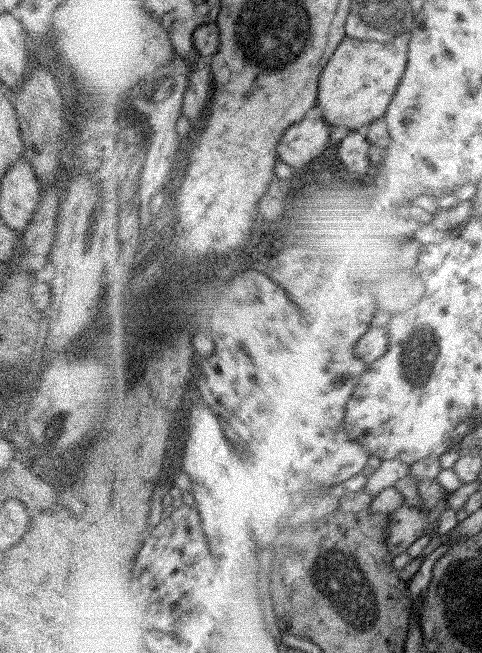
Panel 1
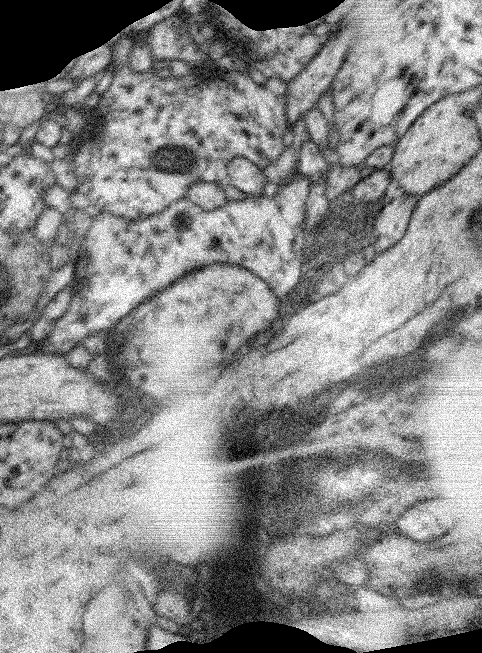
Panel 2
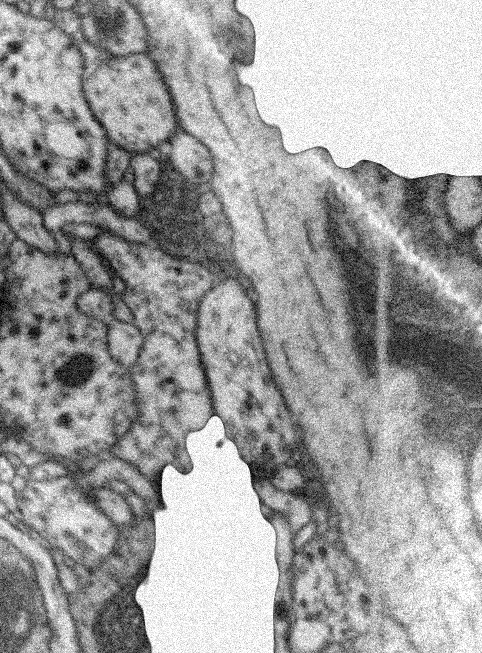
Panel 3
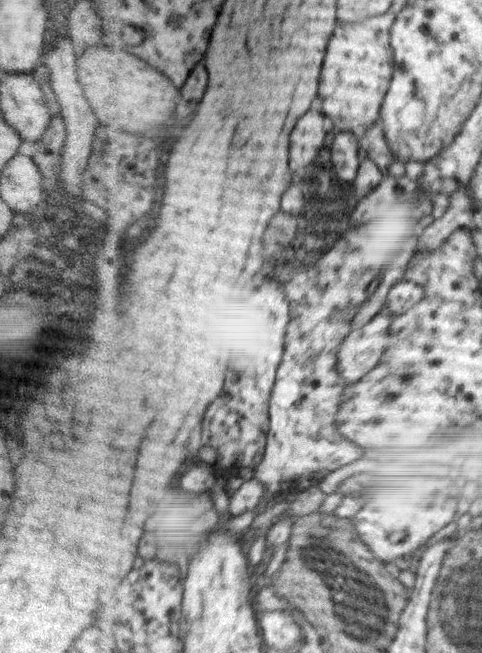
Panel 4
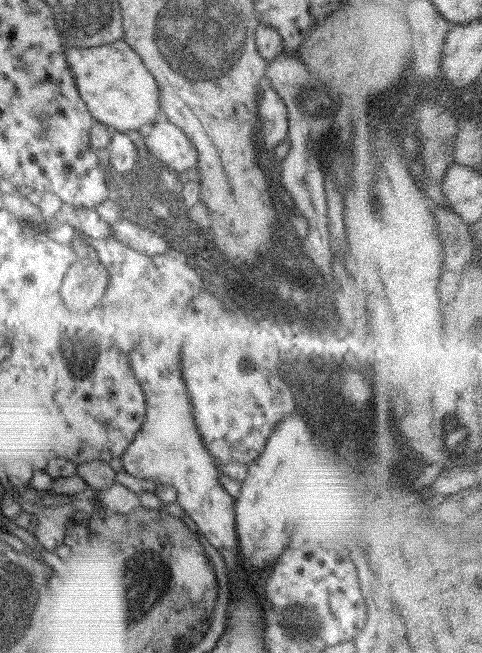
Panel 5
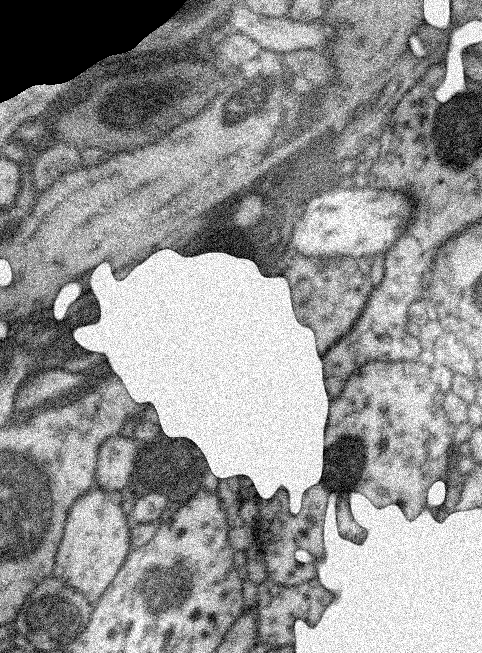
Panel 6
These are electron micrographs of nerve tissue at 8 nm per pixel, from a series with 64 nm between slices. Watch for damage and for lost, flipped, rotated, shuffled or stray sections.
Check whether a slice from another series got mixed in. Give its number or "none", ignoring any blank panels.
none

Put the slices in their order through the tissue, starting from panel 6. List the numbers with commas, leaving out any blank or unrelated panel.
6, 5, 1, 2, 3, 4

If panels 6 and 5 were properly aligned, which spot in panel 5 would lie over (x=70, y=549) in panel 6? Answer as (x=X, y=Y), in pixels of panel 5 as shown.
(x=131, y=65)

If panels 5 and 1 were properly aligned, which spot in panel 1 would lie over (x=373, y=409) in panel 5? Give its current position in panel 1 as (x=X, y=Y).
(x=127, y=390)

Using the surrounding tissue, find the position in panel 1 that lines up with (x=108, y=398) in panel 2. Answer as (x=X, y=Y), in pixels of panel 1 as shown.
(x=209, y=454)

